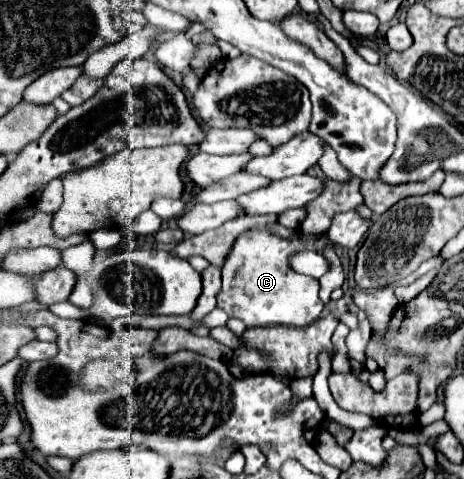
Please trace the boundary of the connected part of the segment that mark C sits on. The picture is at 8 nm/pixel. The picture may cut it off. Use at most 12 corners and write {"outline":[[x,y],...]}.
{"outline":[[292,230],[242,232],[218,308],[248,328],[308,326],[316,278],[290,256],[336,244]]}

